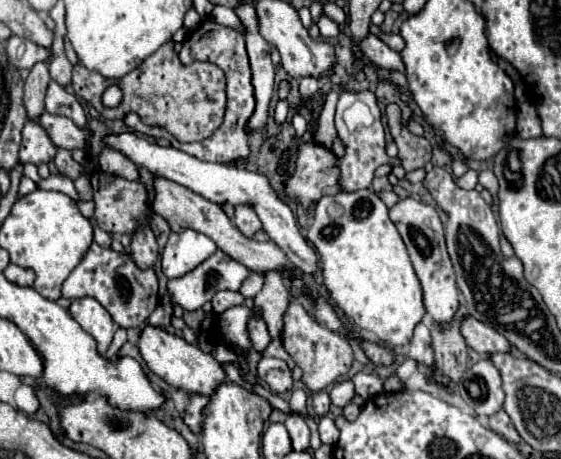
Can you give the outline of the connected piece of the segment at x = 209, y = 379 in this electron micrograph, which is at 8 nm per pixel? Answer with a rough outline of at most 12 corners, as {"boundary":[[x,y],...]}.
{"boundary":[[145,326],[147,366],[187,394],[211,398],[225,368],[211,354]]}

